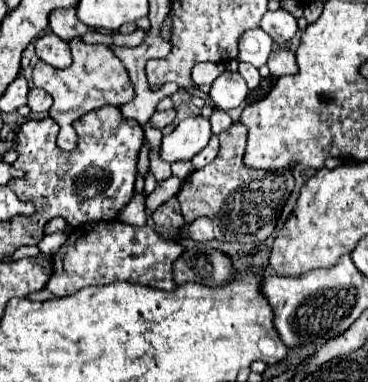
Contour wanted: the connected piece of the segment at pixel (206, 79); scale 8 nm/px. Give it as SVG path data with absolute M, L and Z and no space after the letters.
M201 62L196 64L191 72L192 79L197 87L211 85L223 73L223 63Z

